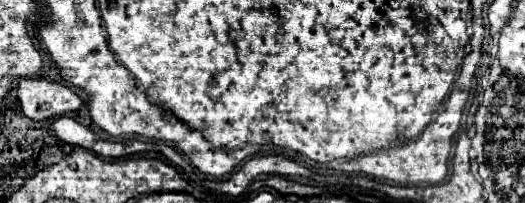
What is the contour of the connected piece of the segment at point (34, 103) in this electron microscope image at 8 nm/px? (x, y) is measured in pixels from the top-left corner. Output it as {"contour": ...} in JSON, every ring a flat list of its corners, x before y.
{"contour":[[43,78,21,80,19,102,25,116,33,120,47,120,51,116,75,114,83,106,83,98,77,96,71,88]]}

